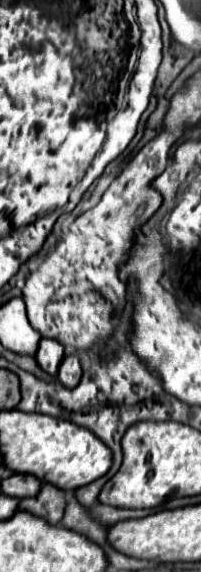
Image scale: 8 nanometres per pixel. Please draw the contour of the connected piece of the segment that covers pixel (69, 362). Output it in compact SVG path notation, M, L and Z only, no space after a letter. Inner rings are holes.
M75 354L71 356L65 356L61 366L59 366L59 374L57 374L59 382L65 386L65 388L73 388L79 384L81 380L81 366L79 366L79 358Z

